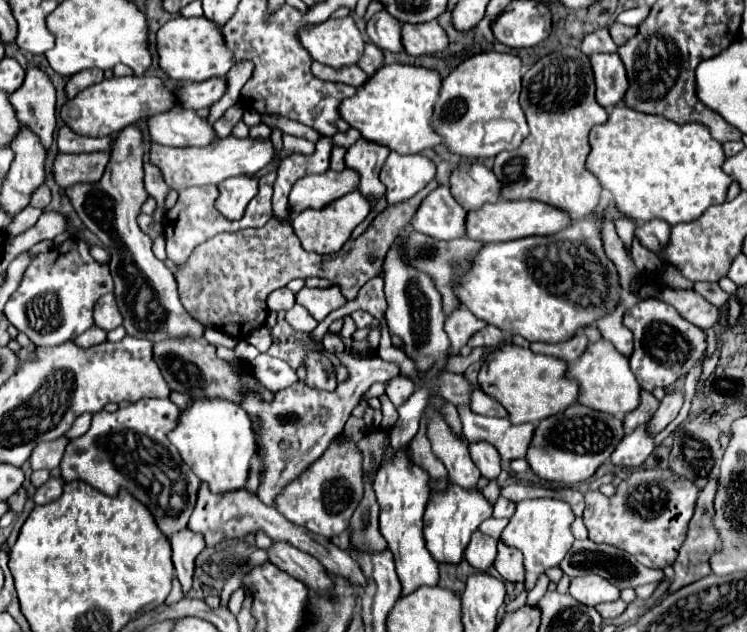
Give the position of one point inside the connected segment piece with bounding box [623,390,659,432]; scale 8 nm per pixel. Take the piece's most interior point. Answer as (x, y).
(646, 409)

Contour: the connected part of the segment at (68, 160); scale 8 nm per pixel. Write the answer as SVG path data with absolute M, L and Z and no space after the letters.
M107 152L91 154L57 154L53 162L53 174L61 187L75 182L99 182L109 162Z

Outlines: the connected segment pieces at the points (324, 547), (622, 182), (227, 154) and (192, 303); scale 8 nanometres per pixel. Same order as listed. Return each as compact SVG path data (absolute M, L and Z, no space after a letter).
M201 482L199 492L197 492L197 504L195 504L195 510L193 510L191 520L189 520L189 528L195 530L195 532L201 532L205 536L207 544L217 544L225 536L255 534L257 530L263 528L269 538L287 542L287 544L315 556L329 572L339 574L339 576L347 576L351 582L365 588L365 576L363 576L361 568L355 564L355 560L347 554L347 550L337 548L325 536L315 536L313 532L307 532L307 528L299 528L297 524L291 524L273 506L267 506L257 496L251 496L251 492L247 492L247 488L239 488L239 492L219 492L219 494L215 494L207 488L207 484Z
M623 104L615 106L605 124L591 130L587 170L613 194L617 210L631 220L661 218L671 226L699 218L709 206L725 202L729 176L721 170L723 148L703 124L675 124Z
M221 138L221 142L215 142L207 148L191 148L191 146L167 148L163 144L151 142L151 150L149 150L151 164L161 170L165 184L177 192L189 186L219 184L229 176L257 174L273 160L273 156L275 152L269 140L251 140L251 138Z
M431 180L421 192L417 192L413 198L409 198L407 202L401 202L397 206L385 208L375 216L371 228L367 228L367 232L363 232L357 240L349 240L347 244L343 244L343 248L331 256L319 256L315 252L307 252L301 248L299 238L295 236L291 224L283 224L281 220L269 220L265 226L261 228L247 228L243 232L225 232L225 234L217 234L211 240L199 244L199 248L195 248L195 252L187 258L187 264L183 264L183 268L175 268L175 280L179 282L179 298L185 306L185 310L199 320L201 324L213 324L215 328L223 330L225 334L229 334L231 338L243 340L245 336L249 336L251 332L259 330L261 326L265 326L265 318L267 318L267 304L265 298L275 290L275 288L283 288L289 280L293 278L311 278L311 276L319 276L319 278L327 278L335 284L341 286L343 294L347 296L347 300L353 300L357 296L357 290L371 280L373 276L381 274L381 264L383 258L387 254L387 248L391 246L391 242L395 240L395 236L403 230L403 226L409 224L411 216L415 214L415 210L419 208L419 204L423 202L423 198L433 192L437 188L437 182Z

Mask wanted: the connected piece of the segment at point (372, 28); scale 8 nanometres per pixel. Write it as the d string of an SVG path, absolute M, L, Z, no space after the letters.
M387 10L377 12L367 22L367 34L375 46L389 52L403 52L401 44L401 22L391 18Z

